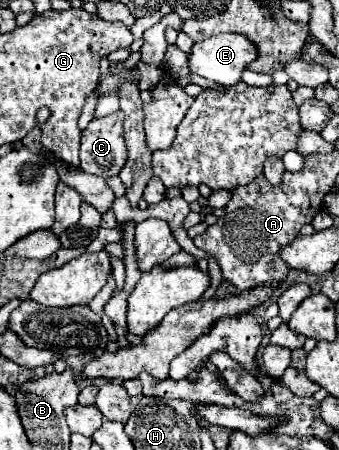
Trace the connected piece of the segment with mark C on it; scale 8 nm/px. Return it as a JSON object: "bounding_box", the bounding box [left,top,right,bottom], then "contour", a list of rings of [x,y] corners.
{"bounding_box":[81,111,127,179],"contour":[[[123,111],[103,119],[93,119],[81,135],[81,169],[103,179],[119,175],[125,165],[127,149],[123,145]]]}

